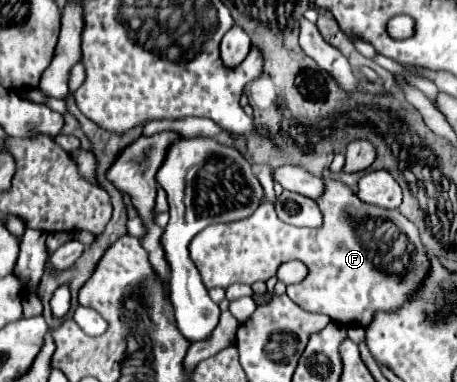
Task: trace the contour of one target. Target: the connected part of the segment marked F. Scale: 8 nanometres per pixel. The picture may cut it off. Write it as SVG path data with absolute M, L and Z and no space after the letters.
M324 177L324 183L326 183L326 195L322 195L322 199L316 199L324 215L324 223L320 229L300 229L282 223L276 217L274 205L268 199L264 199L258 211L254 211L250 219L244 219L242 223L210 225L204 231L200 231L190 241L190 259L196 265L204 287L226 289L232 283L252 285L256 281L268 281L282 263L298 259L308 267L308 275L302 283L290 285L290 297L306 311L324 313L334 323L340 325L350 325L350 323L368 325L372 323L376 311L392 313L404 307L412 299L412 295L418 289L422 289L426 277L430 275L430 261L426 257L426 247L420 243L416 225L412 225L398 209L380 209L380 207L362 205L354 189L346 187L340 181L332 181Z

